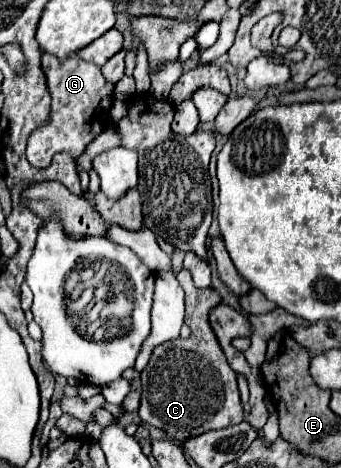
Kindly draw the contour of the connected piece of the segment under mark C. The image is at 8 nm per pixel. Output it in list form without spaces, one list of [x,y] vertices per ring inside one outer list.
[[[181,269],[177,279],[179,279],[181,287],[185,289],[185,323],[191,327],[191,337],[167,341],[153,349],[147,367],[141,371],[139,417],[143,423],[163,429],[173,441],[187,441],[205,431],[223,429],[223,427],[241,423],[243,421],[243,405],[239,401],[239,389],[237,389],[237,381],[235,381],[237,373],[229,367],[229,363],[221,351],[221,345],[217,343],[217,337],[209,325],[209,311],[221,303],[221,295],[213,287],[209,287],[209,289],[195,287],[189,269]]]

